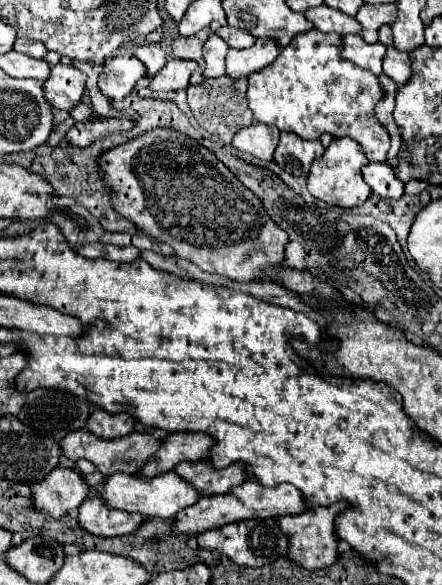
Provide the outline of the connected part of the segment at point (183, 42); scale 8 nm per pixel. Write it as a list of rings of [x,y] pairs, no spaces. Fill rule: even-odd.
[[[201,30],[201,34],[195,34],[193,38],[185,38],[185,36],[177,36],[171,44],[173,52],[171,56],[173,58],[179,58],[179,60],[195,60],[199,64],[199,70],[197,74],[193,76],[193,84],[201,82],[203,80],[203,68],[205,68],[205,60],[203,60],[203,54],[201,54],[201,48],[205,44],[205,38],[209,38],[211,30]]]

